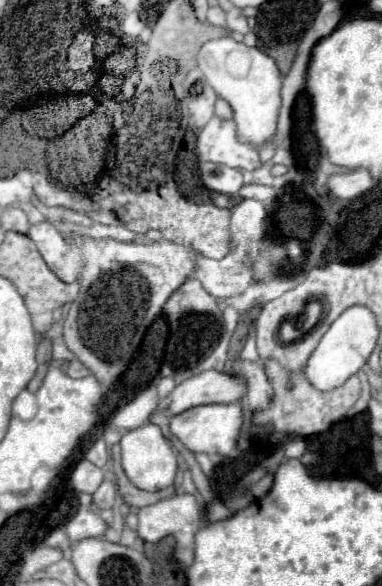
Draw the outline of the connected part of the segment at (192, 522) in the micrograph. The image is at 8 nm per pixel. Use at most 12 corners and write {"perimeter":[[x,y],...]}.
{"perimeter":[[173,495],[139,509],[139,537],[177,539],[175,557],[193,563],[199,505]]}

